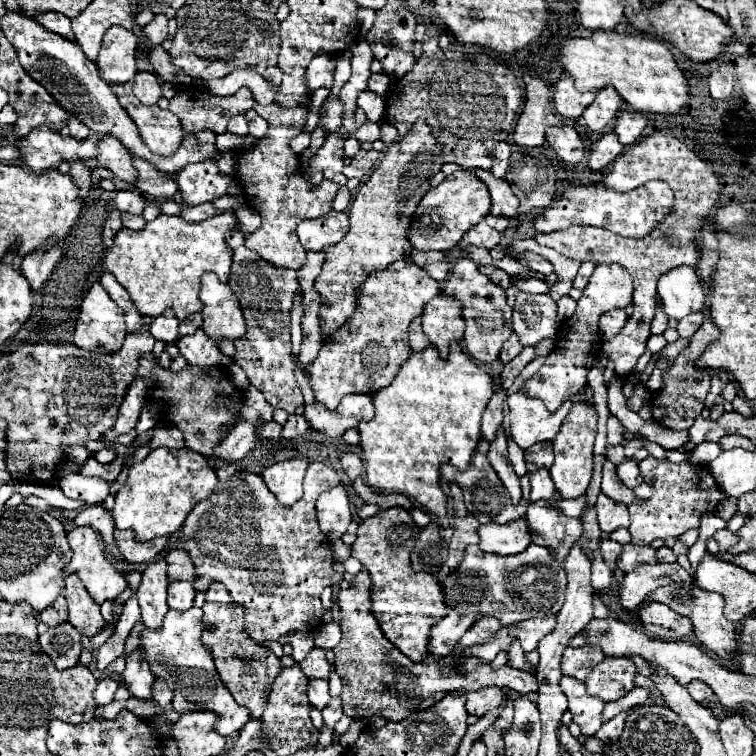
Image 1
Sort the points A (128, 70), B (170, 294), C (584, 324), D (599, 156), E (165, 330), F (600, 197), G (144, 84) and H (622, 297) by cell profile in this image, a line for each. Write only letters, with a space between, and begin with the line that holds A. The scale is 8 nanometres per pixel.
A
B
C H
D
E
F
G

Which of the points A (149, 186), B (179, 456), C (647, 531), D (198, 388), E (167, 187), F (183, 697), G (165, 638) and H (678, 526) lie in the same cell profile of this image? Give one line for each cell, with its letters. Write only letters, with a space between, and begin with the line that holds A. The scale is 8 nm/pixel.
A E
B
C H
D
F G

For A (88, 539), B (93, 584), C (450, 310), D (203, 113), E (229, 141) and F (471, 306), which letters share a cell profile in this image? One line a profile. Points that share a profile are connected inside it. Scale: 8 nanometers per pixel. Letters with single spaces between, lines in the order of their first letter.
A B
C
D
E
F

